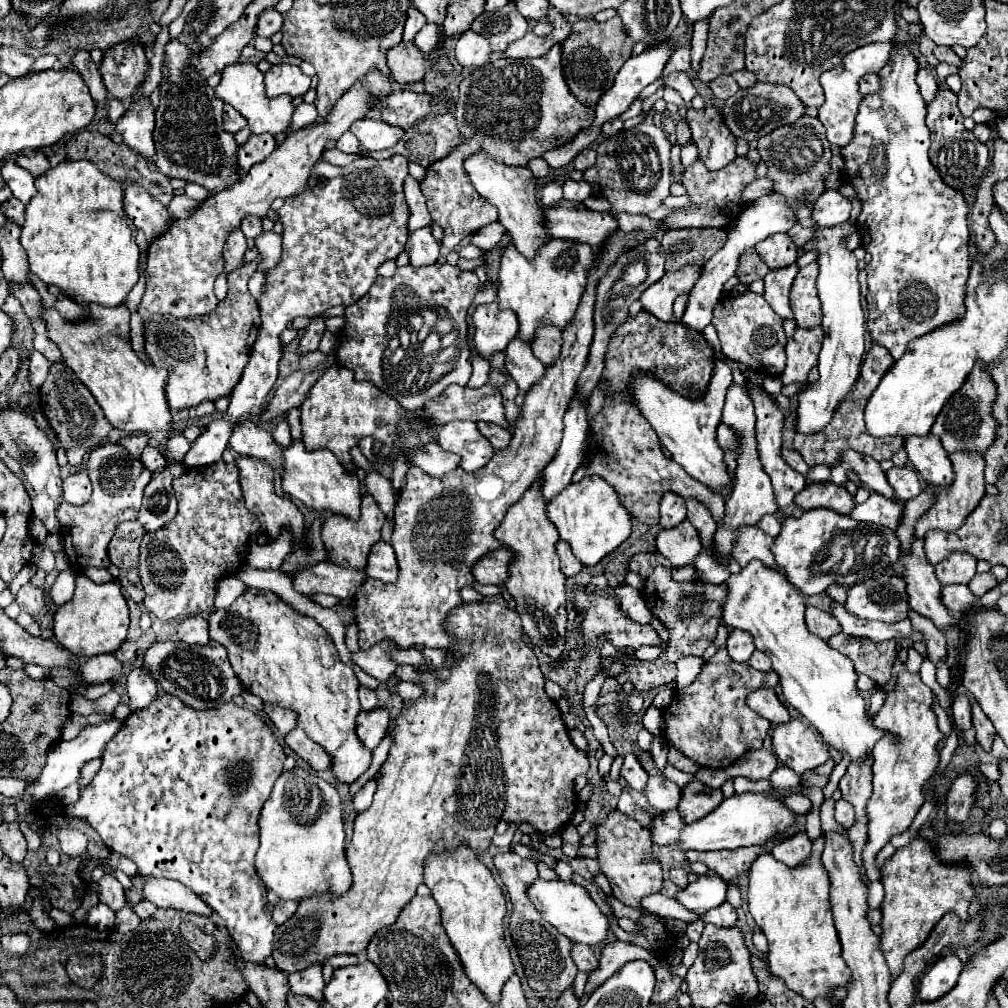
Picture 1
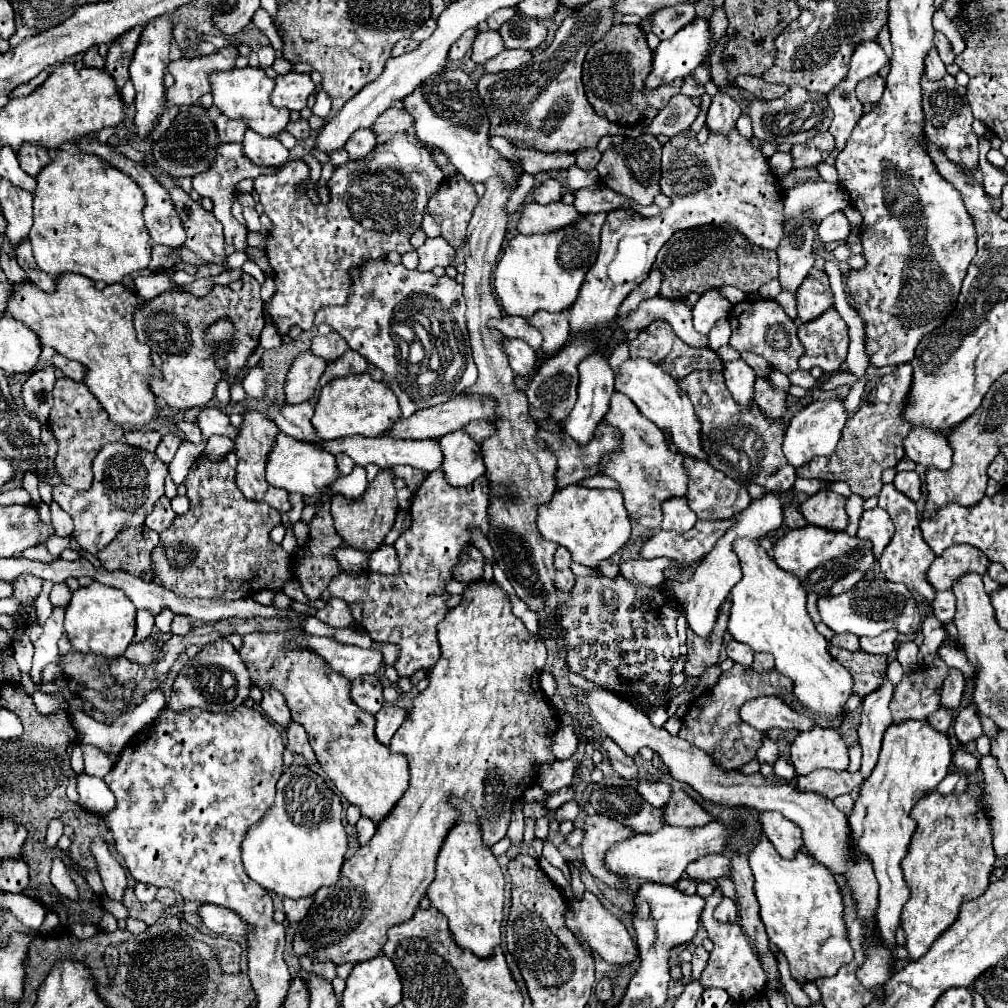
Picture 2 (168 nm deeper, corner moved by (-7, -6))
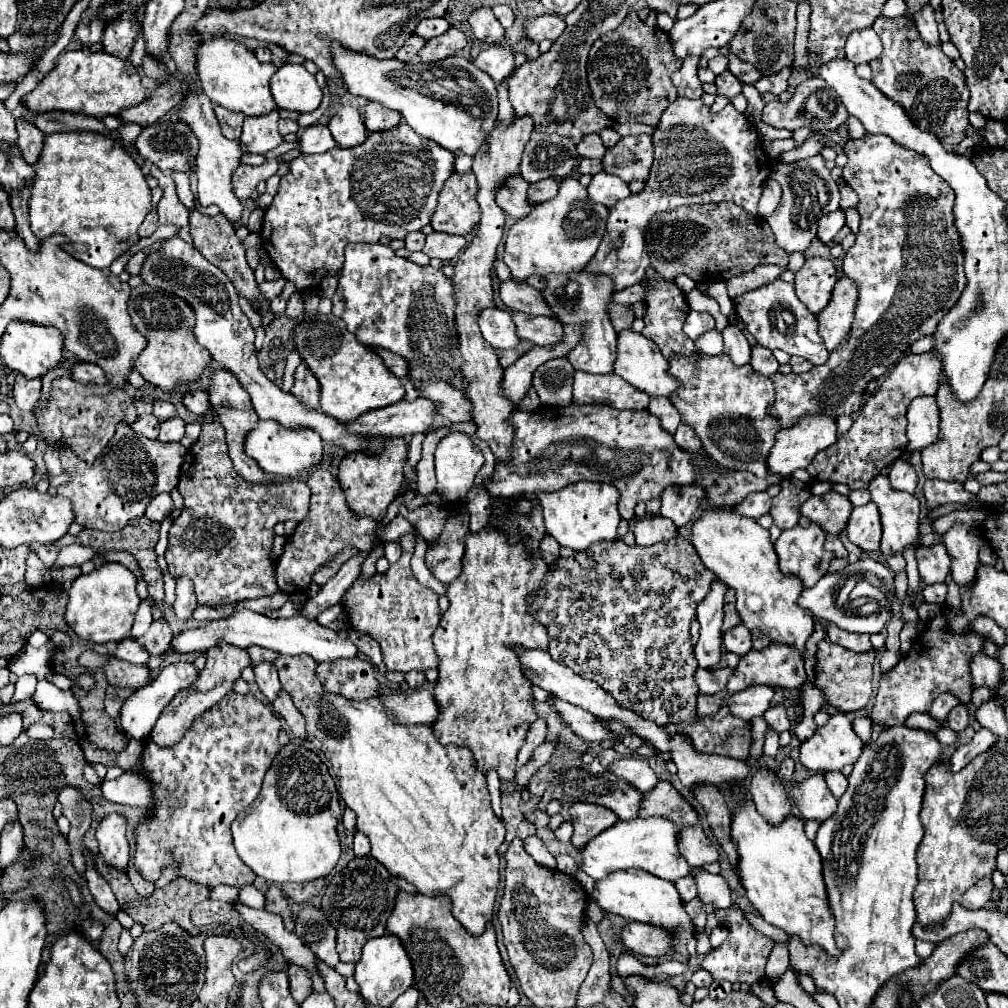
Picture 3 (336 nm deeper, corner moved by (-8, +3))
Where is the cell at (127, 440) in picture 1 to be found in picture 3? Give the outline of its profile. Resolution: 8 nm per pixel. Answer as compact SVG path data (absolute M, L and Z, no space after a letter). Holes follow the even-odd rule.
M140 415L130 427L132 427L132 431L136 431L136 433L148 437L148 439L156 439L160 421L154 415Z

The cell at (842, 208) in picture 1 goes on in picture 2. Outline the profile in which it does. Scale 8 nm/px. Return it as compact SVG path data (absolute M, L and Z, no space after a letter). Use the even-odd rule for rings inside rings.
M833 212L829 214L817 230L819 238L823 242L837 242L837 240L845 240L849 236L849 220L843 212Z

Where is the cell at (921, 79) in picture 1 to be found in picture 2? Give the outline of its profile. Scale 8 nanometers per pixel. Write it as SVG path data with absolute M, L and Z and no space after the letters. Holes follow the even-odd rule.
M931 48L925 56L925 74L929 76L929 80L941 80L941 76L945 76L945 64L937 54L937 48Z

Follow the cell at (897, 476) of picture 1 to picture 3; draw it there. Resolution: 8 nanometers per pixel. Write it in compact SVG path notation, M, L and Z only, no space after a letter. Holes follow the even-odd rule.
M898 459L898 461L894 461L894 463L890 465L888 477L890 477L890 483L892 483L894 489L906 491L906 493L914 493L916 483L918 483L914 467L912 467L910 463L902 461L902 459Z

